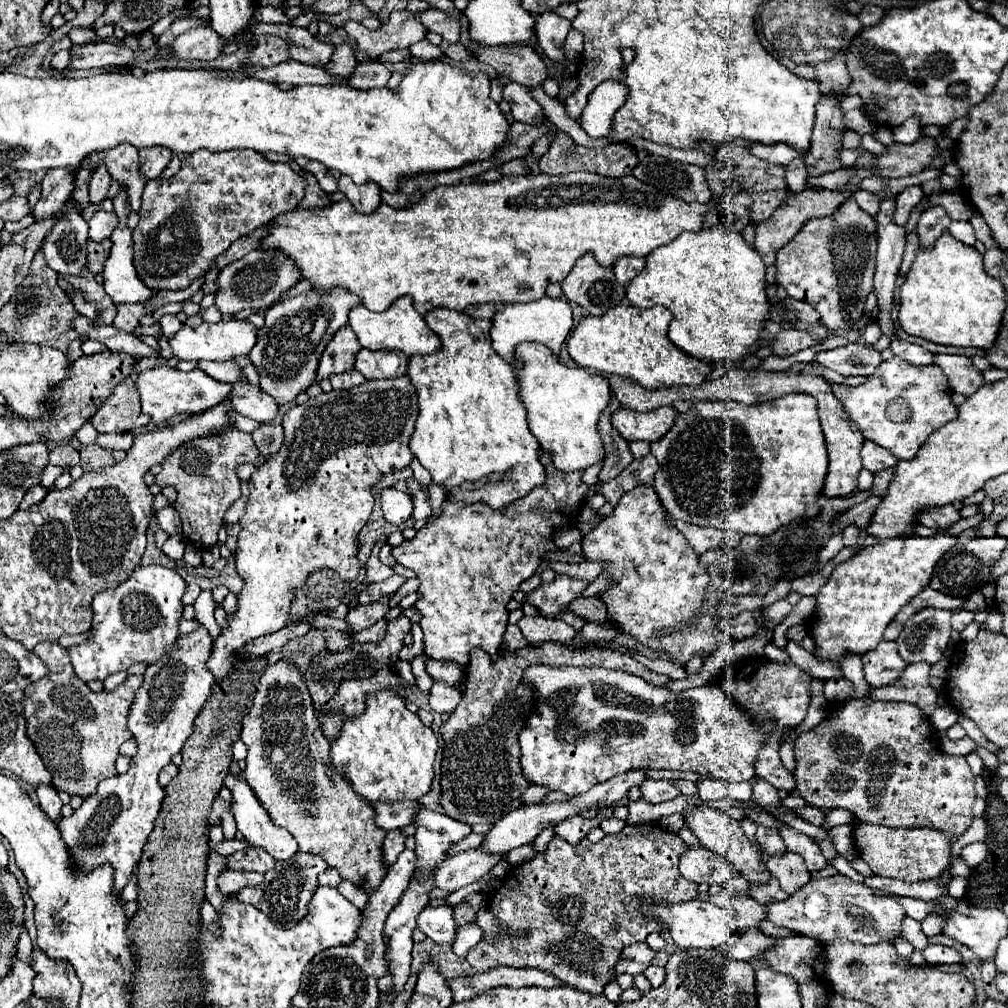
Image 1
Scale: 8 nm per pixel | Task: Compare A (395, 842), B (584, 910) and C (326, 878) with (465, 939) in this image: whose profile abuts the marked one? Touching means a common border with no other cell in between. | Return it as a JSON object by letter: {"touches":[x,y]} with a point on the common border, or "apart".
{"A":"apart","B":{"touches":[472,947]},"C":"apart"}

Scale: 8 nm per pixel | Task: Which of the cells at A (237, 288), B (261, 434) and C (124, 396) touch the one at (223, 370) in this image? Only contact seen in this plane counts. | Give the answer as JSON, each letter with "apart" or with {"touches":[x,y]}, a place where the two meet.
{"A":"apart","B":"apart","C":"apart"}

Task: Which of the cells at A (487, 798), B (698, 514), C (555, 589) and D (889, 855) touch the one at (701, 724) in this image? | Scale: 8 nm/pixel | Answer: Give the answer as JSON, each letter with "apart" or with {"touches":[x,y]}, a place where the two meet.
{"A":{"touches":[535,702]},"B":"apart","C":"apart","D":"apart"}

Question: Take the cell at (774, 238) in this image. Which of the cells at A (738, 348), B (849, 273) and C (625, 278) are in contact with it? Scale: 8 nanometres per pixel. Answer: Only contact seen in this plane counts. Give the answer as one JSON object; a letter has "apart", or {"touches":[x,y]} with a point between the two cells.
{"A":{"touches":[759,255]},"B":{"touches":[805,223]},"C":"apart"}

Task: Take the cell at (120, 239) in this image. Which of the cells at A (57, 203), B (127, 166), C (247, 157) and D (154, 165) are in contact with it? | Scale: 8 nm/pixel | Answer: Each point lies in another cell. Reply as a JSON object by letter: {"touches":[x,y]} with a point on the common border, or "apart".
{"A":"apart","B":{"touches":[127,197]},"C":{"touches":[134,265]},"D":"apart"}

